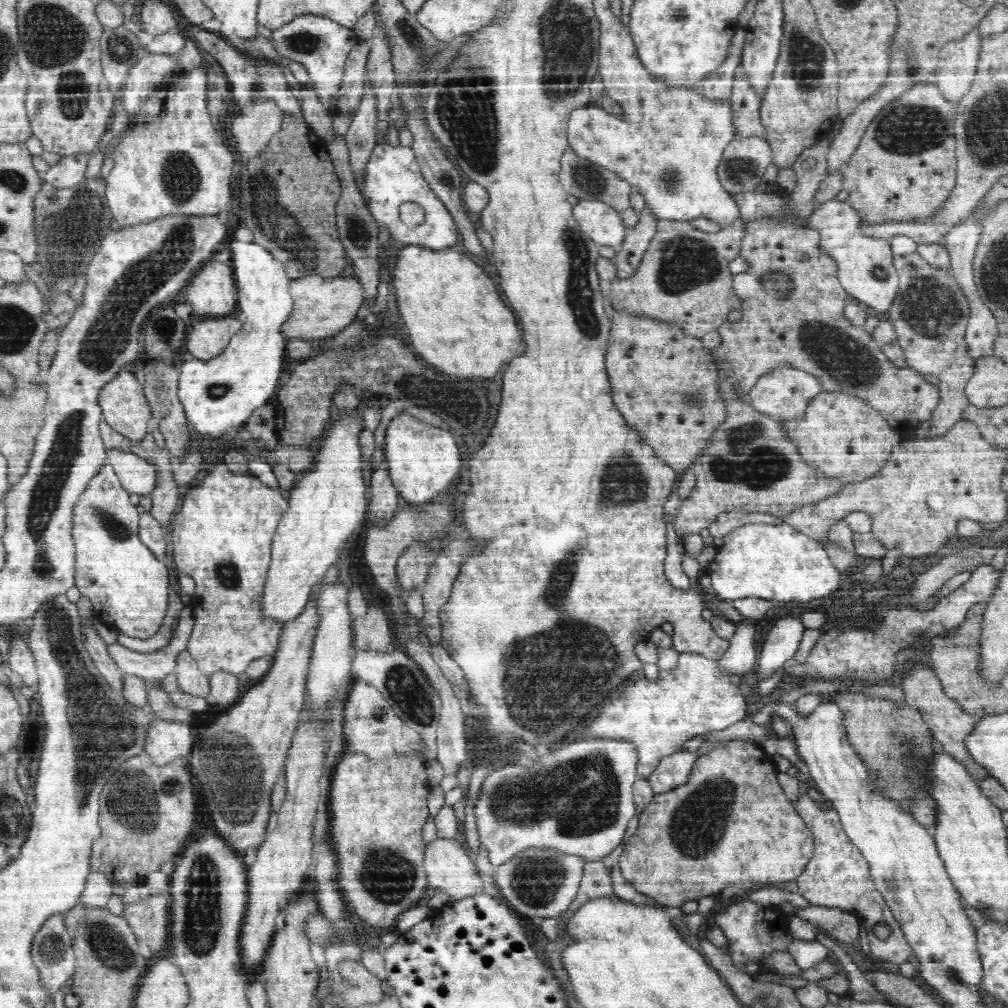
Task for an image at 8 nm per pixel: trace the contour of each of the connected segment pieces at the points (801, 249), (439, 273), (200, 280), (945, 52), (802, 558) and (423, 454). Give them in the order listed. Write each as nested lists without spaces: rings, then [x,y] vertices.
[[[832,137],[804,150],[794,161],[793,169],[797,183],[790,193],[790,202],[786,213],[792,213],[798,222],[785,222],[781,215],[758,218],[745,224],[744,238],[739,256],[746,259],[749,269],[733,276],[733,289],[743,300],[742,318],[717,328],[720,343],[709,354],[718,360],[730,361],[734,373],[734,386],[740,396],[746,396],[756,381],[772,369],[782,365],[792,365],[804,371],[822,383],[822,391],[827,393],[850,393],[860,397],[866,404],[878,410],[899,433],[905,435],[913,431],[921,421],[931,417],[939,403],[939,388],[928,381],[911,367],[896,367],[882,352],[878,343],[872,339],[863,327],[854,326],[845,319],[844,310],[848,293],[842,288],[837,278],[837,266],[834,257],[822,253],[820,233],[813,227],[805,226],[805,218],[814,210],[812,198],[820,183],[829,175],[827,152]]]
[[[404,245],[400,250],[398,259],[396,260],[396,266],[393,268],[390,277],[392,278],[393,296],[395,296],[395,301],[397,302],[397,310],[404,320],[404,328],[408,334],[410,340],[410,349],[415,352],[415,354],[420,354],[428,364],[436,366],[441,372],[446,372],[448,375],[456,376],[458,378],[494,378],[498,374],[498,370],[504,368],[504,364],[508,364],[512,358],[520,356],[522,350],[524,350],[524,342],[522,342],[522,332],[516,324],[516,318],[512,314],[512,310],[500,300],[492,280],[484,274],[484,270],[474,264],[470,260],[469,254],[464,256],[460,251],[456,252],[455,247],[448,247],[440,250],[432,250],[423,247],[422,245]]]
[[[212,260],[193,278],[186,290],[186,300],[193,308],[193,314],[206,317],[224,317],[237,314],[237,289],[234,281],[234,272],[230,262]]]
[[[977,28],[964,38],[942,47],[936,71],[936,86],[944,98],[960,100],[972,86],[979,66],[983,39]]]
[[[788,523],[745,524],[724,536],[717,556],[706,568],[722,600],[756,597],[771,601],[808,602],[838,590],[841,574],[825,548]]]
[[[404,412],[389,421],[383,444],[392,485],[409,505],[429,505],[440,492],[454,484],[464,470],[464,462],[450,431],[426,424]]]

